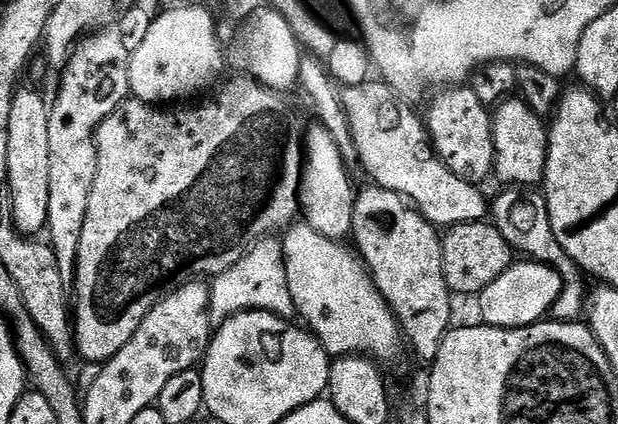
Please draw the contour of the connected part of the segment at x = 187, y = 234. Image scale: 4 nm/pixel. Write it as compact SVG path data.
M233 77L219 92L216 93L212 99L204 101L200 107L187 107L191 105L183 105L180 111L171 111L175 109L160 109L158 106L150 103L142 103L137 98L128 97L120 105L119 108L114 109L109 117L101 121L100 127L95 131L95 145L97 153L97 175L96 181L93 183L92 197L89 201L88 212L85 215L83 228L81 229L81 249L77 257L77 265L75 266L75 282L73 290L75 290L75 299L73 295L73 328L74 328L74 345L80 360L88 359L89 362L95 363L94 365L102 365L107 360L112 359L118 351L125 349L125 345L129 345L129 341L133 337L133 333L137 333L137 329L141 329L141 321L145 321L145 317L149 317L149 313L160 303L165 297L169 297L173 292L179 291L187 283L194 283L196 281L211 281L215 276L225 273L225 269L229 269L233 265L237 265L237 261L241 261L241 257L245 257L245 253L249 248L255 246L256 242L260 239L266 239L274 236L276 233L283 233L288 230L296 222L297 216L300 214L299 203L299 184L301 174L301 160L304 158L305 150L304 144L301 142L301 129L299 131L299 115L290 107L289 104L283 100L284 96L278 91L271 90L267 87L262 87L260 83L248 77Z

